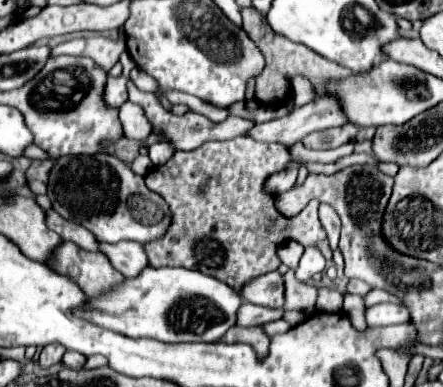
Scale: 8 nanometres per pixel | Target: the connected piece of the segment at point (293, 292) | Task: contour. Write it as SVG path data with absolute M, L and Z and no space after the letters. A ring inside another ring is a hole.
M293 269L283 275L285 279L285 309L309 309L315 311L317 303L317 287L295 281Z

